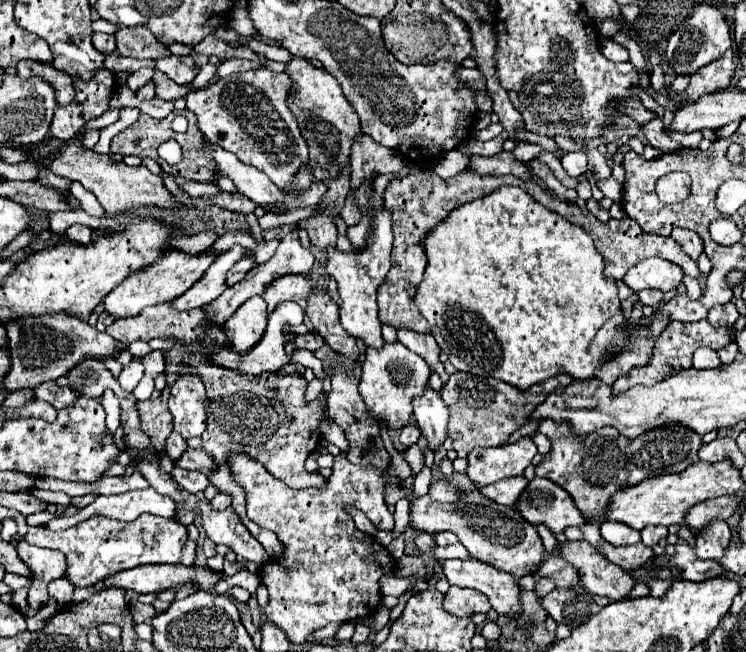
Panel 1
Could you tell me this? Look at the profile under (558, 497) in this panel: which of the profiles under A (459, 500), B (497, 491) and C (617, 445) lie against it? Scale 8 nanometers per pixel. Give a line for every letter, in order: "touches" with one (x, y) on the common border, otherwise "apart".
A: touches (524, 518)
B: touches (520, 495)
C: touches (567, 493)

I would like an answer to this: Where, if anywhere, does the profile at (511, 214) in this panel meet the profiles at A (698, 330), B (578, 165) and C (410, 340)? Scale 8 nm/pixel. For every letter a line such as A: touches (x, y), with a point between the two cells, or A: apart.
A: touches (637, 366)
B: apart
C: touches (436, 341)

